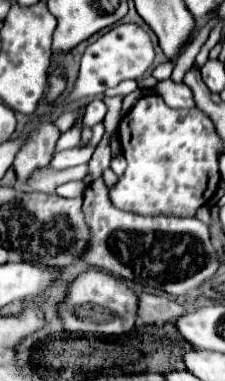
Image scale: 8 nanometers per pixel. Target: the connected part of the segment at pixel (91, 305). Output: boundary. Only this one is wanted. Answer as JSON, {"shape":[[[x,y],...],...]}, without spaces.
{"shape":[[[87,269],[69,283],[65,299],[57,305],[57,313],[65,331],[121,335],[135,327],[137,293],[111,273],[103,273],[99,269]]]}

